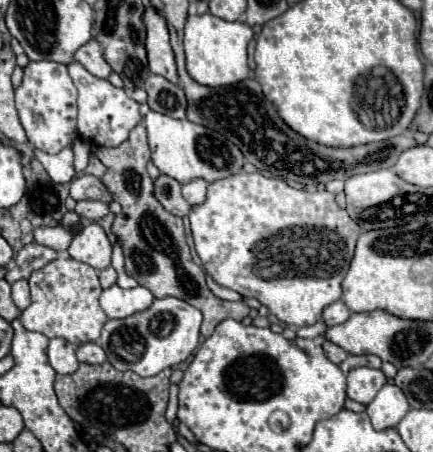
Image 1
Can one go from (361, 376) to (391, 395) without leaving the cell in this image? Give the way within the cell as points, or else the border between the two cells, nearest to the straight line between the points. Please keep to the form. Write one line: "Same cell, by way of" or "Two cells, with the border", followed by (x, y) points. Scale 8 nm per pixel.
Two cells, with the border (365, 406), (374, 400), (374, 397), (376, 397), (378, 391), (380, 391), (380, 389), (382, 389), (382, 387), (389, 381)

